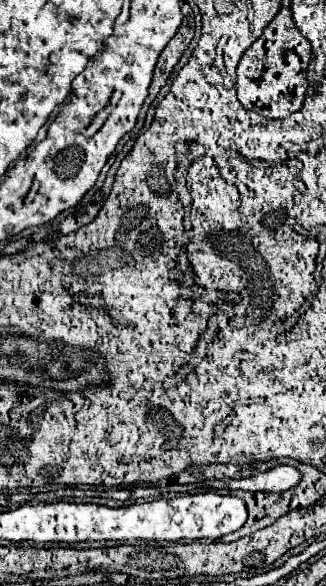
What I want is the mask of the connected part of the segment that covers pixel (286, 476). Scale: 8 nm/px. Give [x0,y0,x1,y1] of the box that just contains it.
[225,465,301,491]

